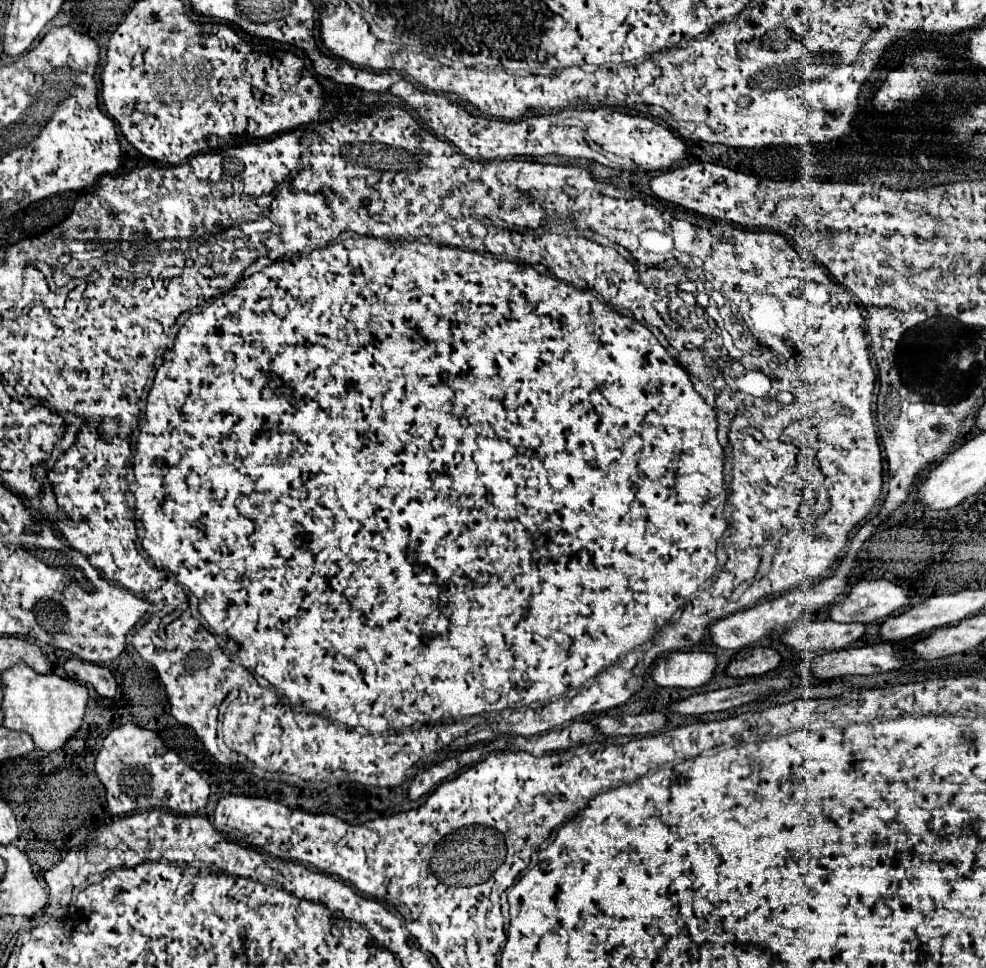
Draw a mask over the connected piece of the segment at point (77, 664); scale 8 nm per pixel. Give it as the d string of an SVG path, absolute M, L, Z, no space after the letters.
M74 657L74 659L66 661L64 669L66 669L68 677L72 677L72 679L76 679L80 683L92 685L98 695L114 697L116 681L114 681L114 675L110 673L108 667L94 665L94 663L88 663L88 661L82 661L82 659Z

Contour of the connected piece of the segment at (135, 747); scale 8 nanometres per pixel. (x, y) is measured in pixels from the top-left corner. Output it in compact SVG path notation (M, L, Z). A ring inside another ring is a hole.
M124 723L108 733L108 737L104 739L102 749L96 757L96 775L100 777L100 781L106 787L110 815L126 815L136 809L154 809L154 807L164 807L174 813L194 813L206 805L208 795L210 795L210 787L200 777L198 771L188 767L176 753L166 751L154 731L150 731L146 727L138 727L134 723Z

